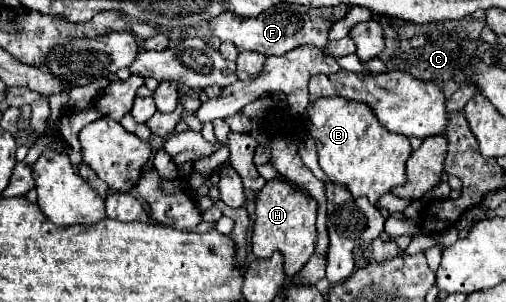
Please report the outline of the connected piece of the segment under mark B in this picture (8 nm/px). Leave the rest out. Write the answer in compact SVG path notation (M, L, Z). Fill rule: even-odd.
M338 96L318 98L306 108L304 122L310 136L316 140L320 168L332 182L346 184L354 198L366 196L372 204L376 204L376 200L390 192L390 188L406 182L404 166L412 154L410 140L380 126L368 104Z

